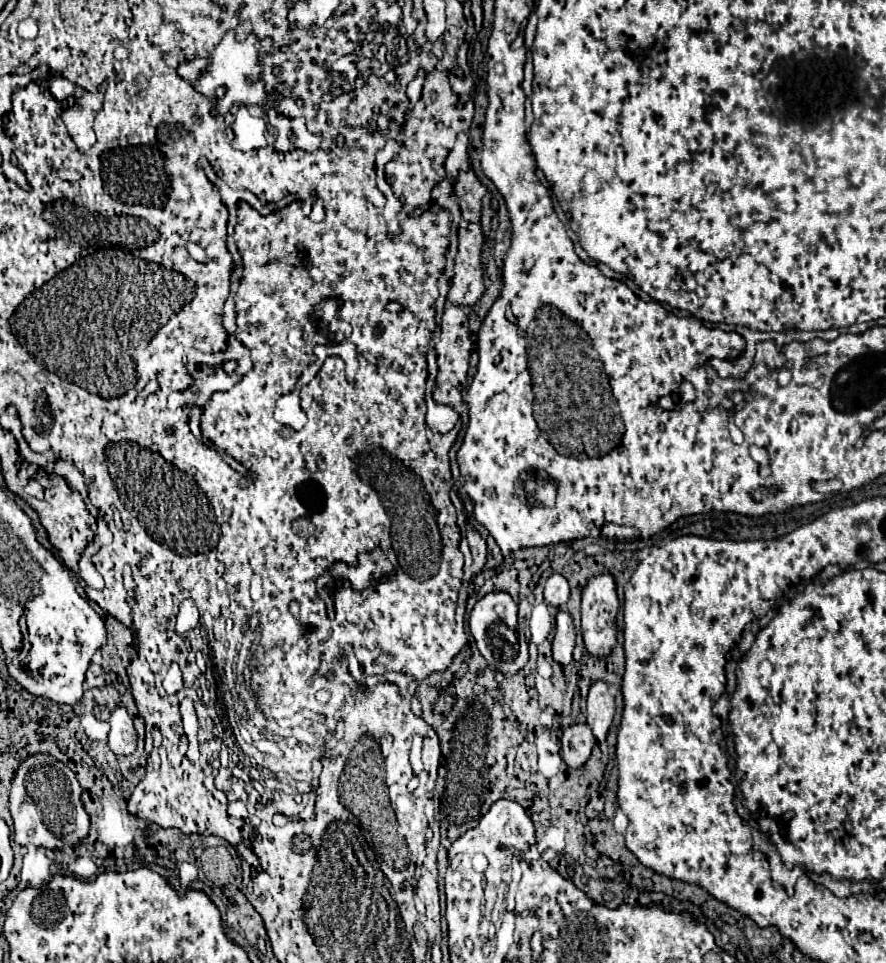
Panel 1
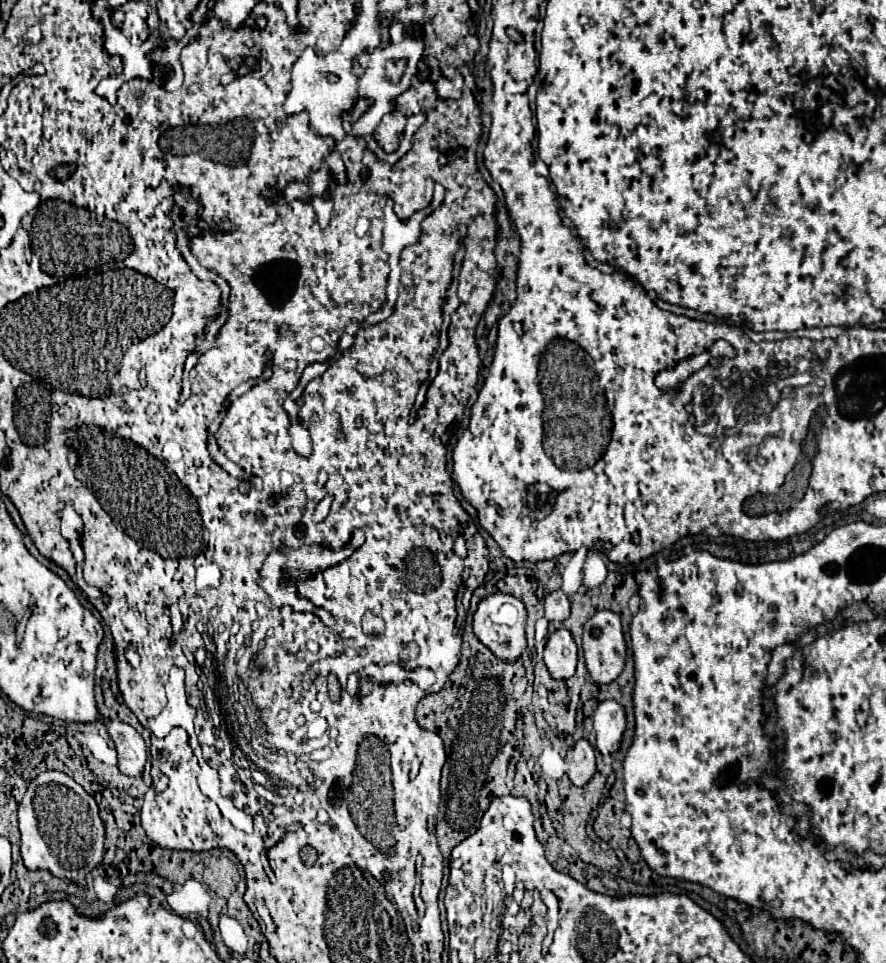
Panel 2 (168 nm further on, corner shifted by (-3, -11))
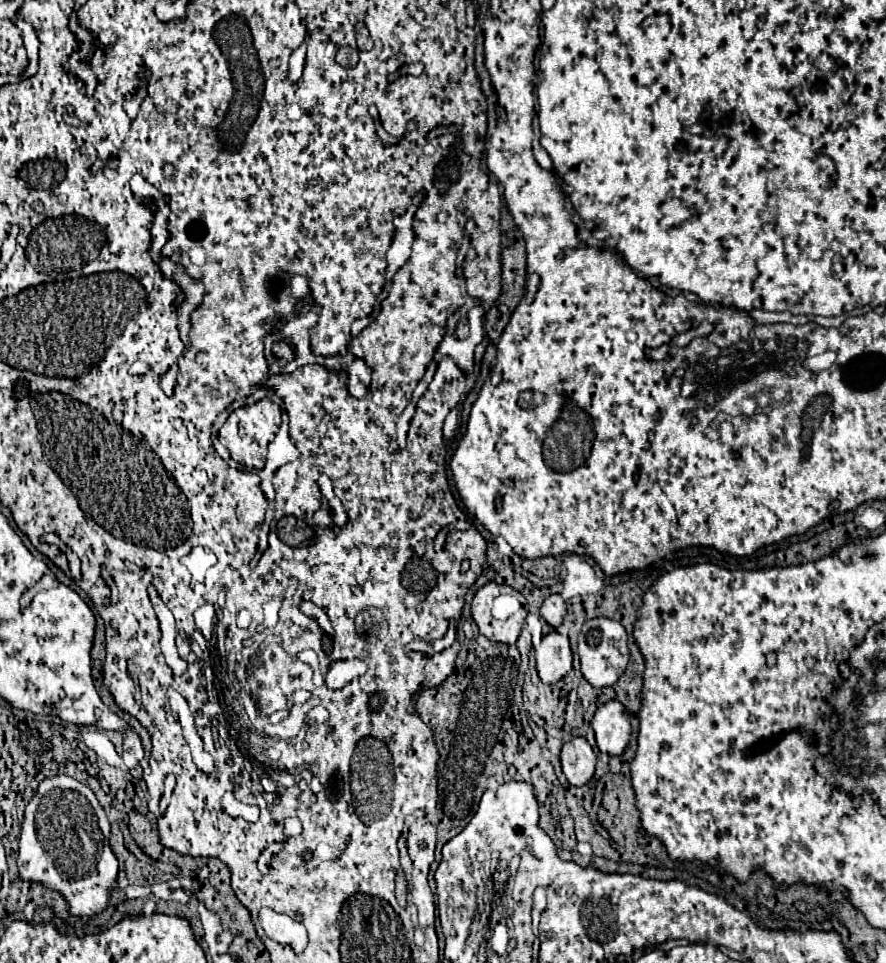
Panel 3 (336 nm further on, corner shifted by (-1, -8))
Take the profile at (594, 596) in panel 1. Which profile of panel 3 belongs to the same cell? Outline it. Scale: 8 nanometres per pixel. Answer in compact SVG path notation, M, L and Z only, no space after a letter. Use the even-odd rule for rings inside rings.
M596 617L582 625L580 637L578 637L578 655L580 655L580 669L586 681L592 687L610 687L618 681L618 677L624 673L628 665L628 633L622 627L622 623L608 619L608 617Z

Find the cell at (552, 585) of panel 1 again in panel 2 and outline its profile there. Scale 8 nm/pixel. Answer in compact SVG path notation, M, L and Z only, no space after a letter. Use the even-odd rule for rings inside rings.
M556 590L546 596L544 616L548 622L562 622L570 616L570 602L562 590Z

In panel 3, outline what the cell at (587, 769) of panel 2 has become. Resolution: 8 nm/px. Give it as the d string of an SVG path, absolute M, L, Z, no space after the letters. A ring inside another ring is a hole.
M574 737L572 741L564 743L560 759L562 771L570 785L580 787L592 779L596 767L596 753L592 751L590 743L584 737Z

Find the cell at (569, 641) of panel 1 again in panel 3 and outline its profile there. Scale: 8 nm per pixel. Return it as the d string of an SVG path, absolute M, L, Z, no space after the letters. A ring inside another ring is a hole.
M552 631L536 649L536 669L544 683L556 683L572 671L572 651L566 635Z

